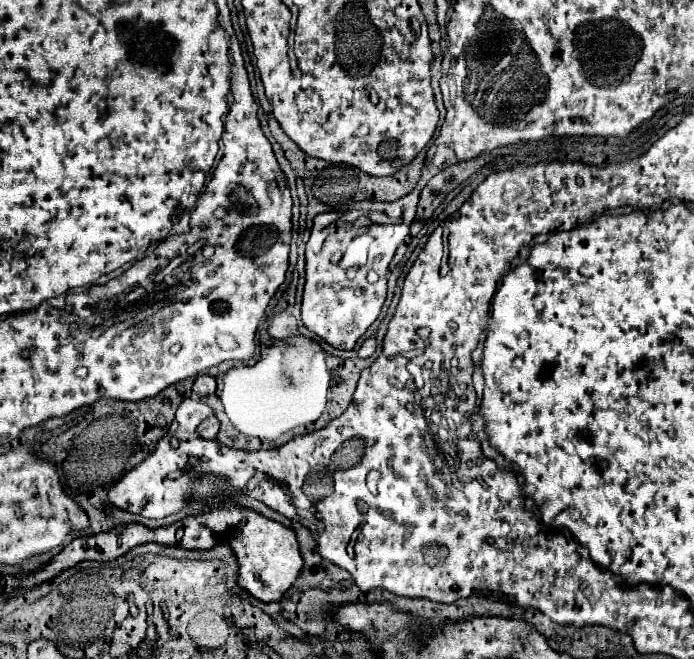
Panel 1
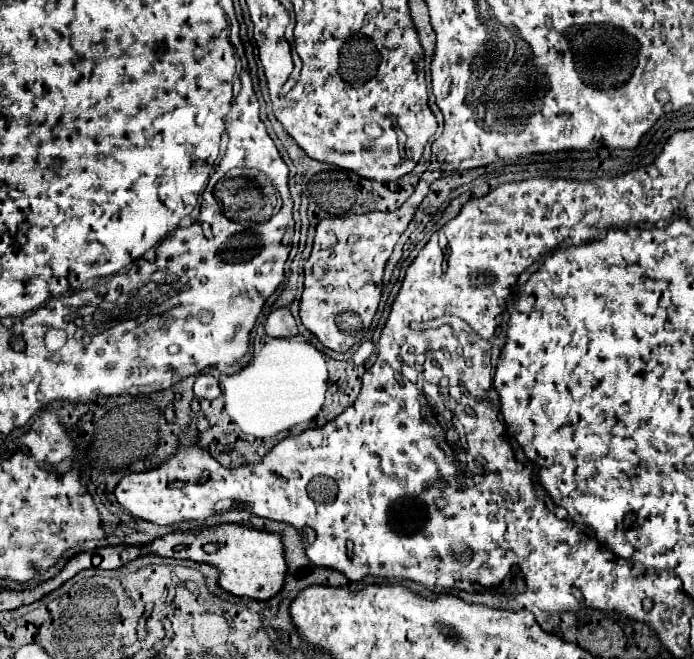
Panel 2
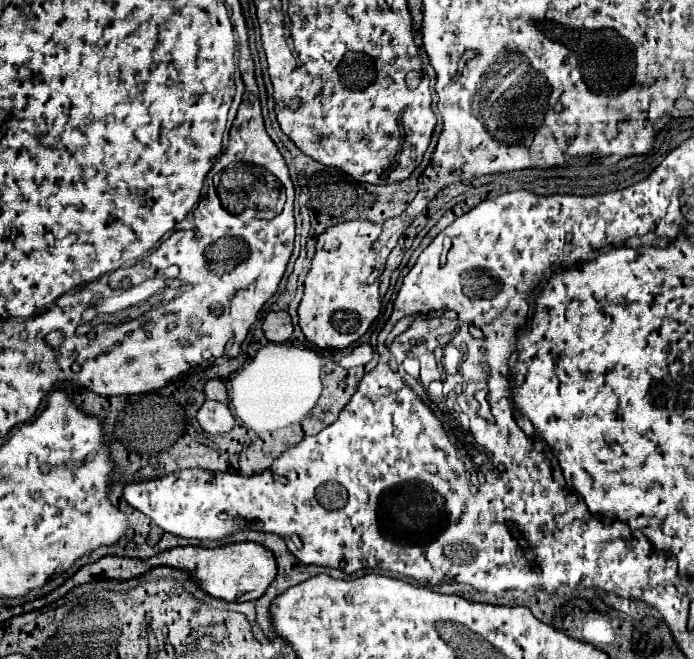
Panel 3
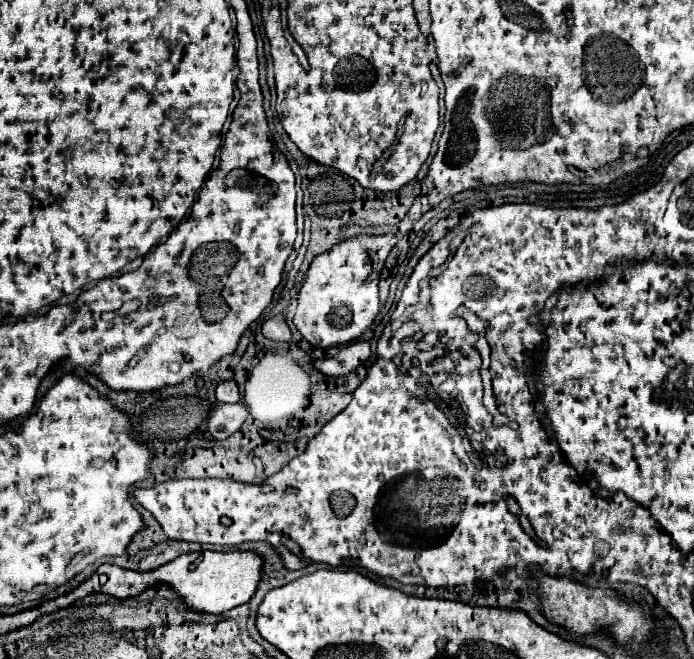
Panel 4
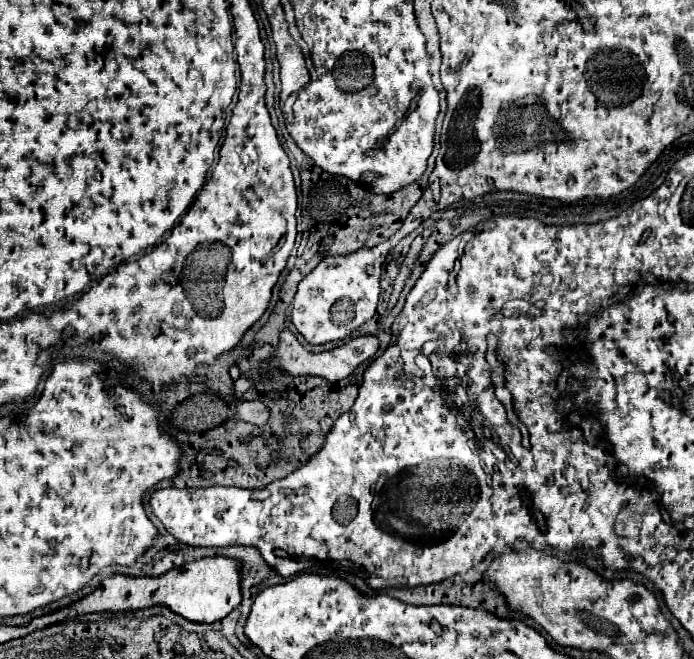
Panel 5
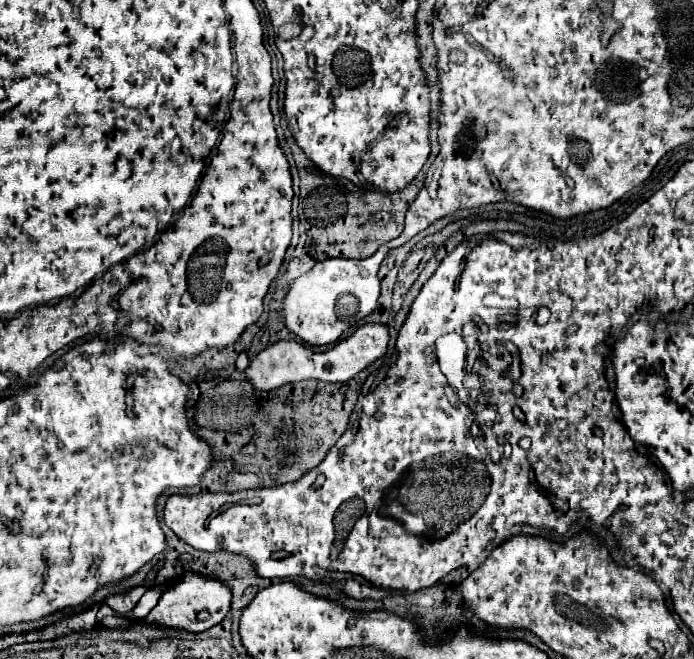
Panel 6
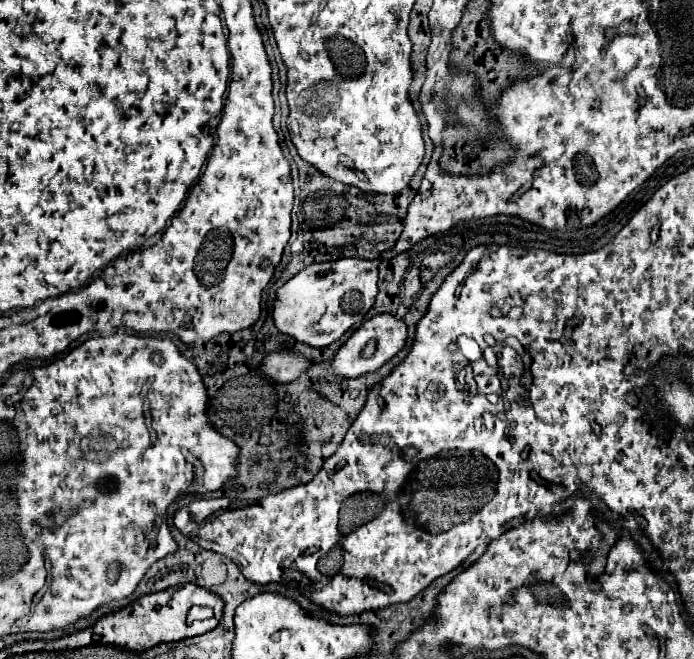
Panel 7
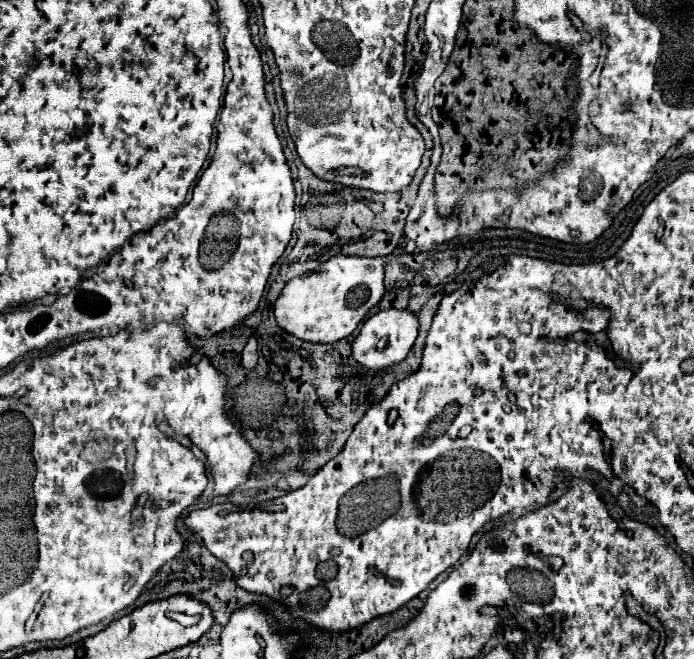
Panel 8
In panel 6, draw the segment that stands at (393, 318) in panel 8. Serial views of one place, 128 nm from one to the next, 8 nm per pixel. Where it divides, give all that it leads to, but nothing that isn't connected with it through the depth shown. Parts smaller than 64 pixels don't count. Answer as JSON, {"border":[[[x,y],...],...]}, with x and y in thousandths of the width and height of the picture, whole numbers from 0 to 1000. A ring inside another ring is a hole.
{"border":[[[524,492],[499,516],[490,516],[476,531],[455,537],[424,516],[403,516],[383,531],[378,531],[353,561],[354,577],[360,577],[372,592],[389,593],[395,586],[406,586],[415,580],[432,580],[444,574],[467,577],[467,580],[499,580],[510,574],[516,564],[530,558],[536,549],[556,537],[562,519],[562,504],[556,492]]]}

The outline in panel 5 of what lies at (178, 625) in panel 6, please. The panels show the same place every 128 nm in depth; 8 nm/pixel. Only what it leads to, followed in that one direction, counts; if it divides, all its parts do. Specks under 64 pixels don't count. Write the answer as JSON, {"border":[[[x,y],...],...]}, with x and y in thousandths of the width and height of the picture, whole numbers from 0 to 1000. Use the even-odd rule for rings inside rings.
{"border":[[[320,844],[311,847],[291,847],[274,853],[262,862],[251,862],[228,877],[187,877],[167,871],[153,877],[141,895],[127,901],[124,907],[112,910],[110,917],[81,926],[75,932],[49,938],[40,953],[69,953],[75,947],[86,947],[98,938],[110,938],[115,932],[133,929],[196,929],[216,920],[239,920],[251,932],[288,947],[305,947],[326,938],[340,920],[346,917],[346,868],[340,868],[340,850],[329,850]]]}

